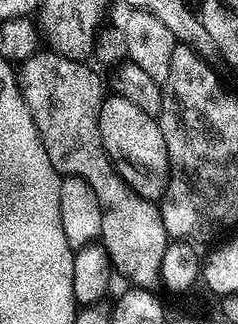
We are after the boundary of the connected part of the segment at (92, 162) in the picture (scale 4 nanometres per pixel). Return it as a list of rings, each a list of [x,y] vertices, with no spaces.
[[[39,50],[21,61],[16,72],[18,89],[28,106],[28,114],[32,114],[32,122],[36,122],[40,142],[48,150],[48,158],[52,158],[52,166],[62,176],[84,178],[96,190],[102,211],[100,243],[106,248],[111,269],[137,288],[154,290],[162,284],[162,263],[168,243],[162,209],[127,186],[108,158],[100,138],[104,80],[88,65],[64,58],[59,52]]]

